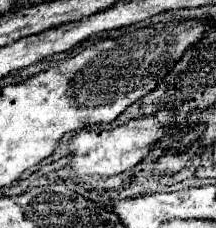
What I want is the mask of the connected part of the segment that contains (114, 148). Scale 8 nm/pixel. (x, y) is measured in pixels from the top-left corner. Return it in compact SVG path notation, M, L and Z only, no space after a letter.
M169 109L157 111L155 117L143 117L143 119L133 119L127 125L115 127L113 131L105 131L105 129L83 129L79 131L73 139L71 139L71 169L75 175L85 177L85 175L101 175L101 177L111 177L111 175L119 175L123 171L129 171L131 167L135 167L149 151L149 147L161 139L167 129L165 123L175 123L175 113Z

